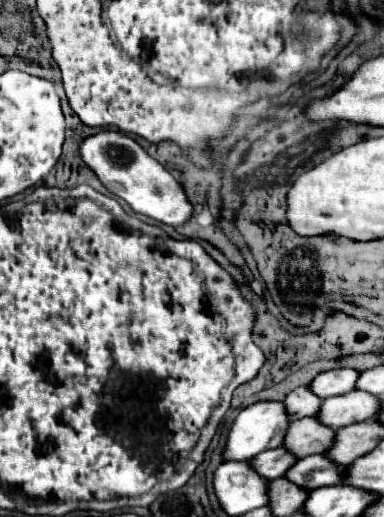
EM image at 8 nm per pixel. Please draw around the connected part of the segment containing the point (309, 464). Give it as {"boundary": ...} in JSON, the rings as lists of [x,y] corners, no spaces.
{"boundary":[[[311,455],[297,459],[283,477],[305,491],[313,491],[319,487],[339,483],[339,471],[341,467],[331,463],[327,457]]]}

